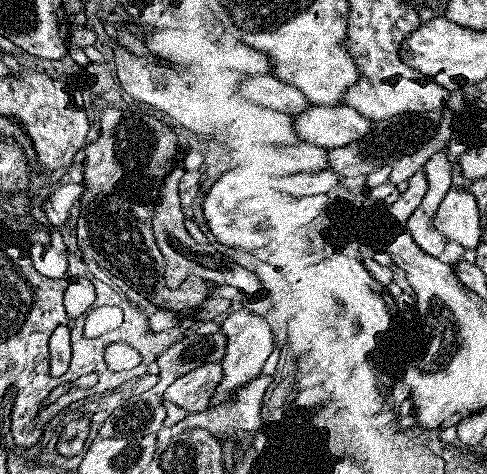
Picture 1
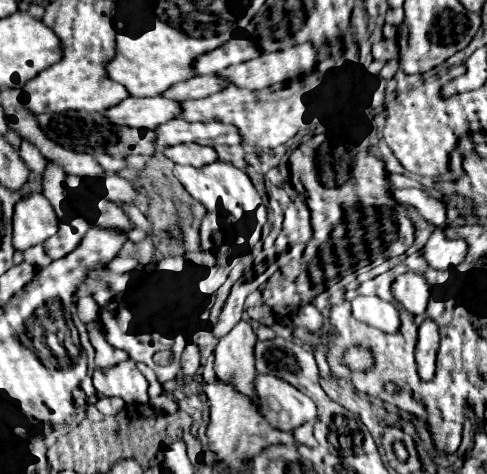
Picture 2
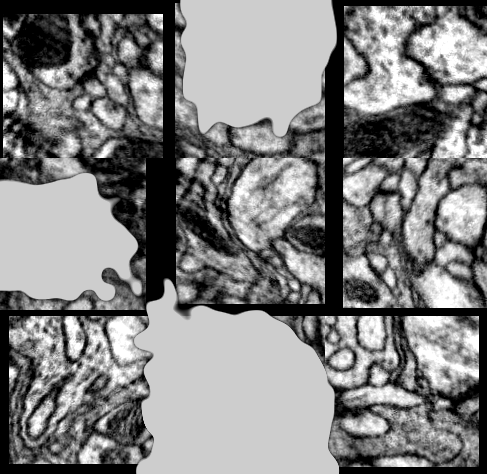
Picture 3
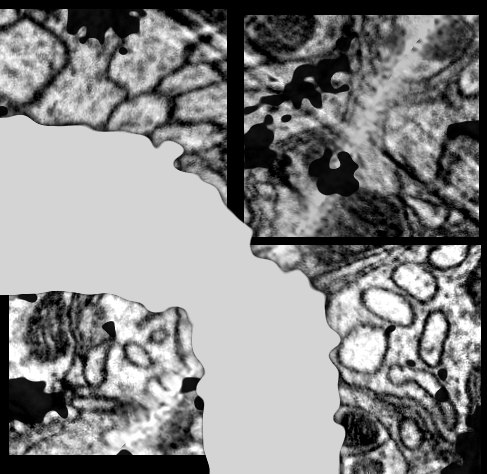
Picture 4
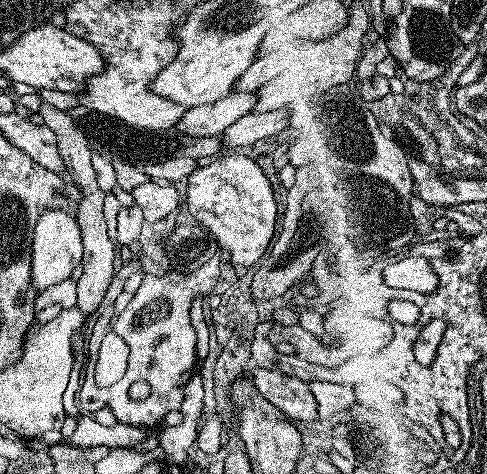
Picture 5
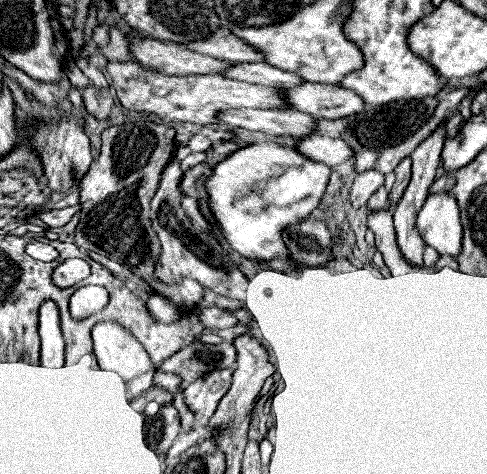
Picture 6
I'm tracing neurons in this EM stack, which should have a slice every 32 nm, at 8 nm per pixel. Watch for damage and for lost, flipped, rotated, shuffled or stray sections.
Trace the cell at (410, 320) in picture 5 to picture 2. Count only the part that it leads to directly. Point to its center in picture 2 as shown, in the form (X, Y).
(370, 311)

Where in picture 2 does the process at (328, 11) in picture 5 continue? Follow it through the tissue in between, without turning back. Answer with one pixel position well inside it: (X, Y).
(265, 70)

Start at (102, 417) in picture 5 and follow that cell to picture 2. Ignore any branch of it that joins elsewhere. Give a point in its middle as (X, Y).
(107, 355)

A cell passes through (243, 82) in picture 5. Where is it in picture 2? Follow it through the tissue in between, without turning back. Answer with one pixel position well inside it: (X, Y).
(201, 86)

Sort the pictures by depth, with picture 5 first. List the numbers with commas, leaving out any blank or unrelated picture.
5, 3, 6, 4, 1, 2

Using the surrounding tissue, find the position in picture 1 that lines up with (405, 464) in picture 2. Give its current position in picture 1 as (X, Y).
(68, 451)

